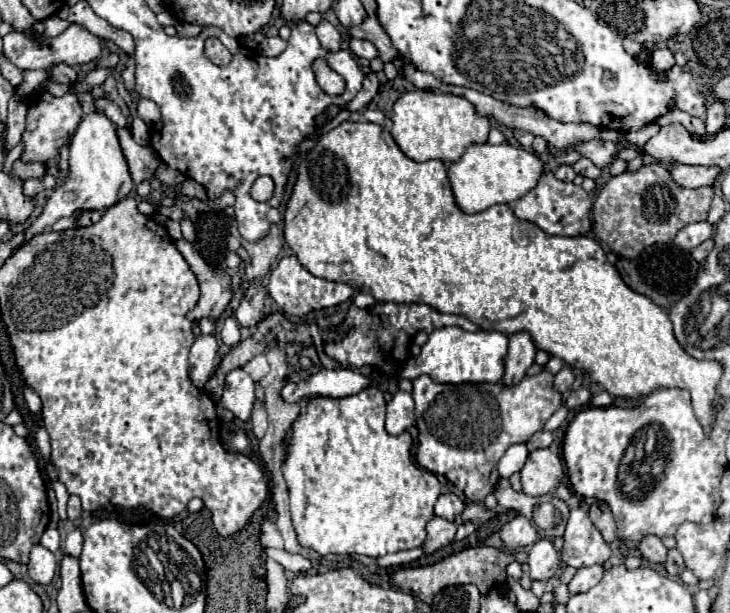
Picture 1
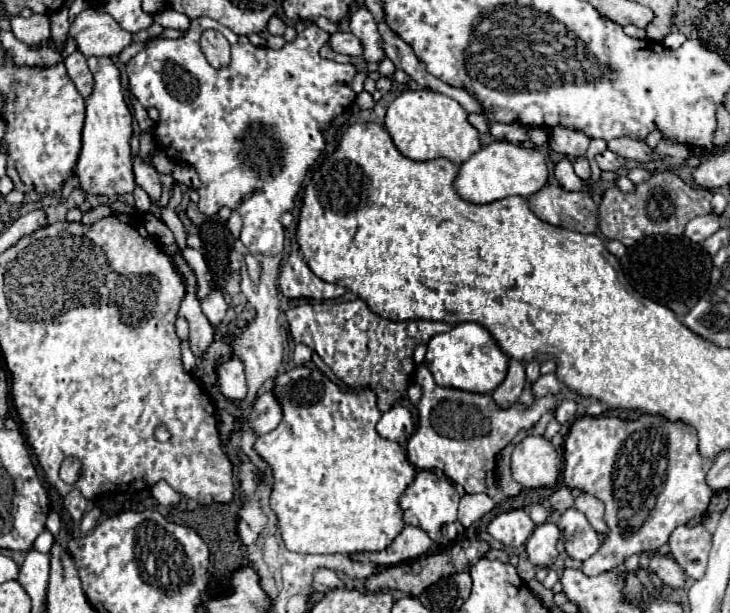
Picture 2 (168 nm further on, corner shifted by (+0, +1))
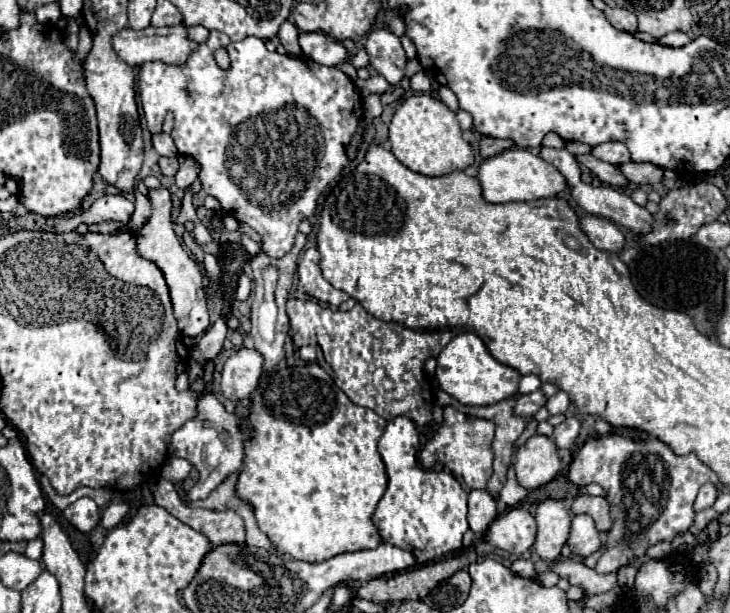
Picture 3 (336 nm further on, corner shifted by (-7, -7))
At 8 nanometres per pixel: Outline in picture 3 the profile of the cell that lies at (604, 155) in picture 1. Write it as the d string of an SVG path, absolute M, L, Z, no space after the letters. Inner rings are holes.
M626 163L626 165L620 165L620 171L630 183L636 183L636 185L652 185L664 177L662 169L654 167L652 163Z

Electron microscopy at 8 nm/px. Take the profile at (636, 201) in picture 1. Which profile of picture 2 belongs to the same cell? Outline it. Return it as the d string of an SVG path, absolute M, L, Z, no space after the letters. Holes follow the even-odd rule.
M653 173L647 183L637 185L635 193L623 193L611 187L603 193L599 207L599 229L607 239L617 239L627 247L649 235L683 235L685 225L697 217L711 213L711 191L695 187L679 179L675 173Z

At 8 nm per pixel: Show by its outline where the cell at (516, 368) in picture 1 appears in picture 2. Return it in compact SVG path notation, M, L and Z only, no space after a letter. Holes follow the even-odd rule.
M511 359L505 381L491 393L491 397L497 403L497 407L507 409L517 403L523 387L525 387L525 365L521 361Z

